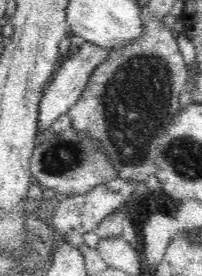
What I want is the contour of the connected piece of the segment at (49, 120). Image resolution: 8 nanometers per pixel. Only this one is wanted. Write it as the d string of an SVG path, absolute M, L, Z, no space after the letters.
M84 41L84 43L80 45L78 53L70 56L69 59L54 72L54 75L49 81L39 104L39 133L50 133L50 125L52 125L58 117L62 117L62 115L69 113L70 107L80 100L92 72L108 57L108 54L111 51L112 49L104 49L103 47L94 45L93 43Z

